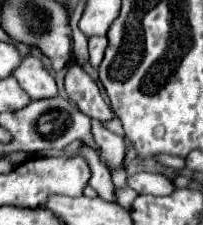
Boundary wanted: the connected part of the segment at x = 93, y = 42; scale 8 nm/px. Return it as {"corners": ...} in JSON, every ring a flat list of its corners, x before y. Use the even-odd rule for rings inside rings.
{"corners":[[93,36,93,38,89,38,89,54,91,54,89,62,91,62,93,68,99,68,101,60,103,60,105,46,107,46,107,38,105,36]]}

